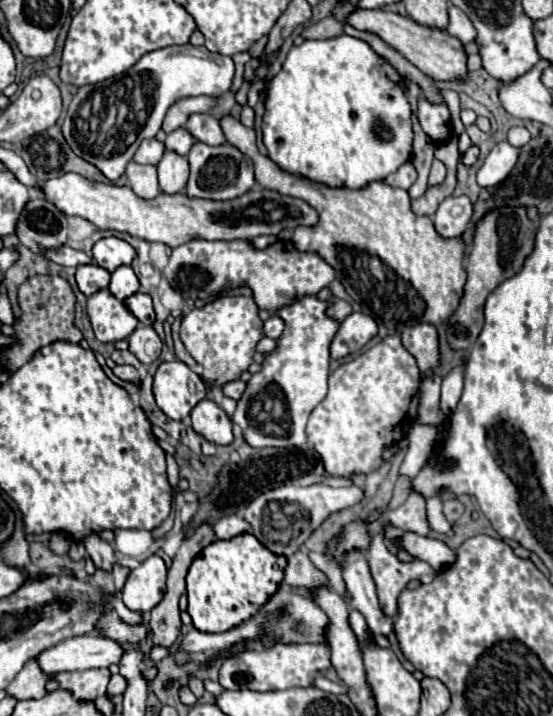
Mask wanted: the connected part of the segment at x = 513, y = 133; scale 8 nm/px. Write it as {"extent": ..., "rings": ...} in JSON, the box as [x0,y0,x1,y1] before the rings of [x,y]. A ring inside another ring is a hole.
{"extent":[507,127,531,148],"rings":[[[513,127],[513,129],[509,129],[507,134],[507,141],[518,148],[527,145],[529,139],[531,139],[531,135],[529,135],[529,131],[525,127]]]}

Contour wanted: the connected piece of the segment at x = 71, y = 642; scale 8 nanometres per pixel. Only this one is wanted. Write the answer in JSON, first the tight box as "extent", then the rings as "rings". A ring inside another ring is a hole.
{"extent":[37,635,125,673],"rings":[[[81,635],[49,647],[37,657],[37,661],[47,673],[87,671],[119,663],[123,653],[125,649],[117,641],[95,635]]]}

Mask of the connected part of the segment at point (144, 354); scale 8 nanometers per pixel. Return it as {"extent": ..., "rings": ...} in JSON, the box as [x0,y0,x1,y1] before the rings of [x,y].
{"extent":[129,325,161,365],"rings":[[[139,325],[129,335],[129,351],[145,365],[153,363],[161,355],[161,339],[153,327]]]}

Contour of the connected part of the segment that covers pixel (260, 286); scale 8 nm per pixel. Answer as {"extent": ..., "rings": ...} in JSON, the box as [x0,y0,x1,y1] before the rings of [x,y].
{"extent":[163,239,335,311],"rings":[[[191,239],[173,249],[167,267],[163,269],[169,285],[183,295],[183,299],[211,299],[229,287],[247,285],[259,309],[271,311],[289,305],[295,297],[317,295],[335,279],[333,267],[317,253],[295,249],[291,241],[275,241],[265,249],[255,249],[251,241],[205,241]]]}

